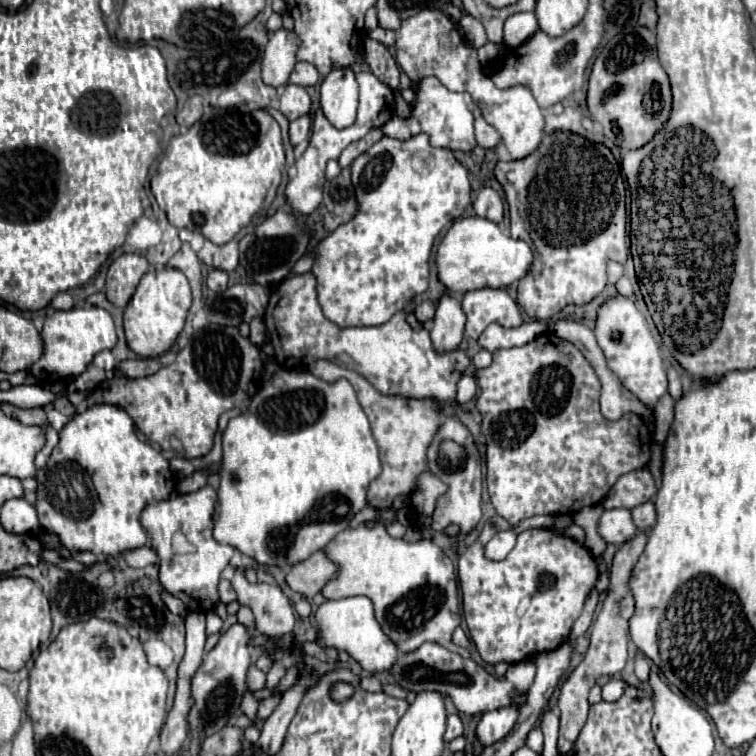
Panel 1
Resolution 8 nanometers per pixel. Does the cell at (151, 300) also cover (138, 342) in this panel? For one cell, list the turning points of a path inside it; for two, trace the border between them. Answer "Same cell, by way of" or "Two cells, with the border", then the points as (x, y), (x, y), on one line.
Same cell, by way of (138, 333), (140, 343)

